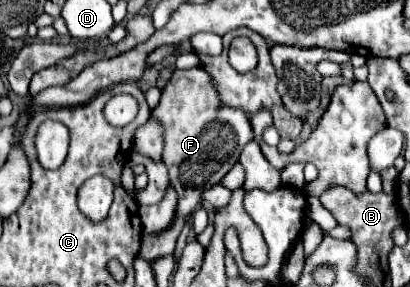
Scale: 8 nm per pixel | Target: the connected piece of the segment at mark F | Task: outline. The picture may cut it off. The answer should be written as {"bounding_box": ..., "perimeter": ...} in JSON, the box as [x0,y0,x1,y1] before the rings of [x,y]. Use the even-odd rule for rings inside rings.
{"bounding_box":[139,67,253,263],"perimeter":[[[193,67],[187,71],[177,69],[163,87],[161,101],[153,111],[153,117],[163,125],[163,163],[167,165],[171,185],[179,195],[179,205],[177,221],[169,231],[143,237],[139,255],[149,263],[173,253],[175,241],[185,223],[185,215],[199,205],[205,189],[221,183],[229,169],[239,161],[241,147],[253,139],[249,115],[221,101],[217,89],[213,87],[213,79],[209,79],[209,73],[203,67]]]}

